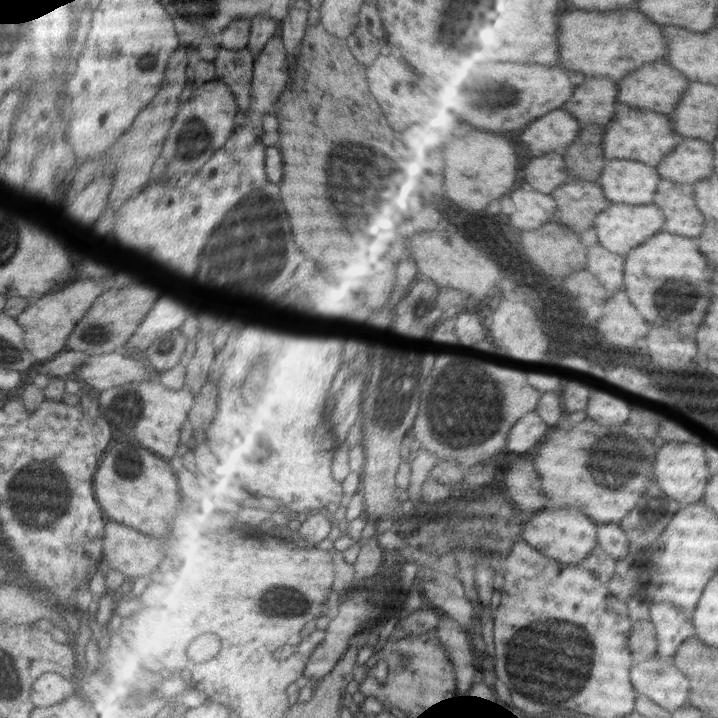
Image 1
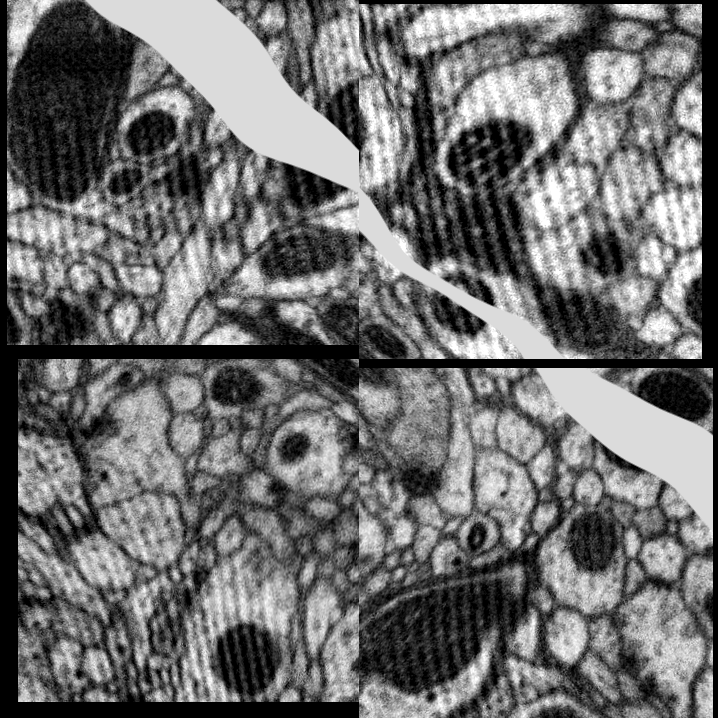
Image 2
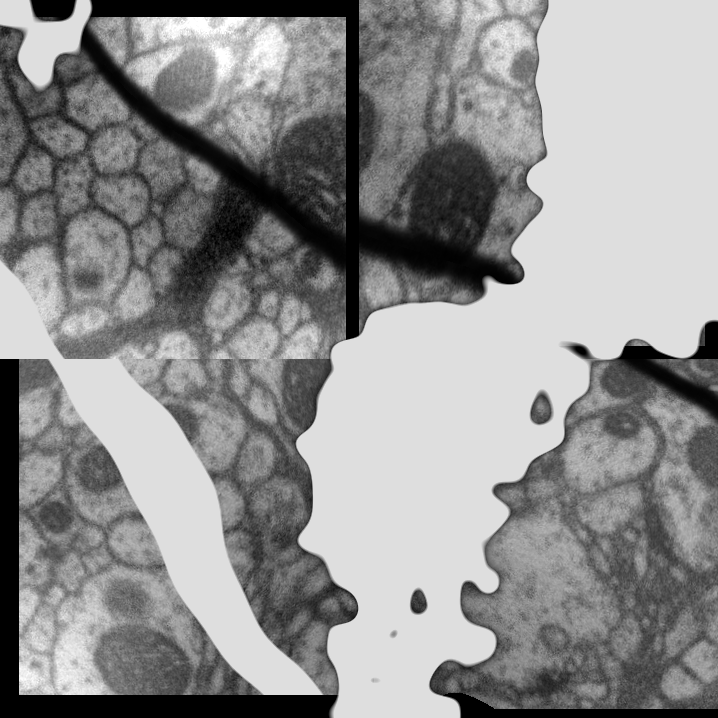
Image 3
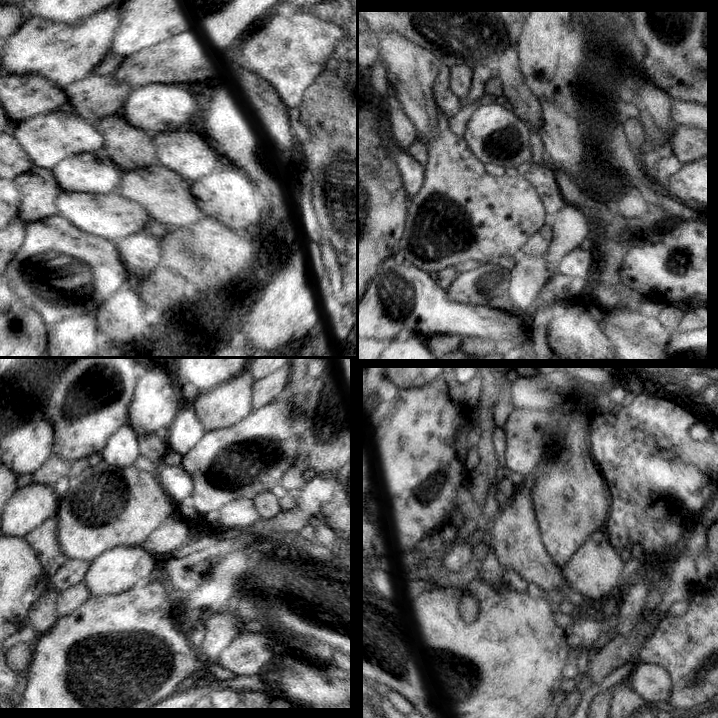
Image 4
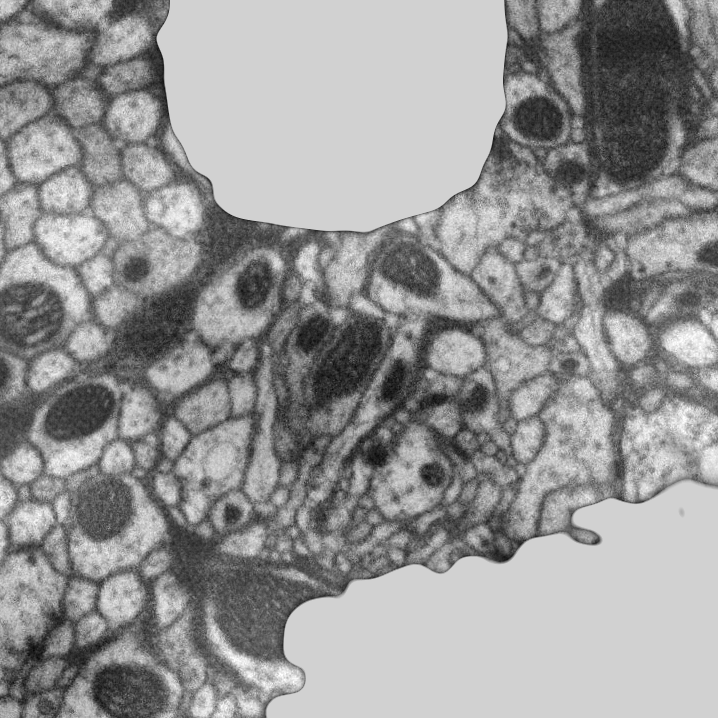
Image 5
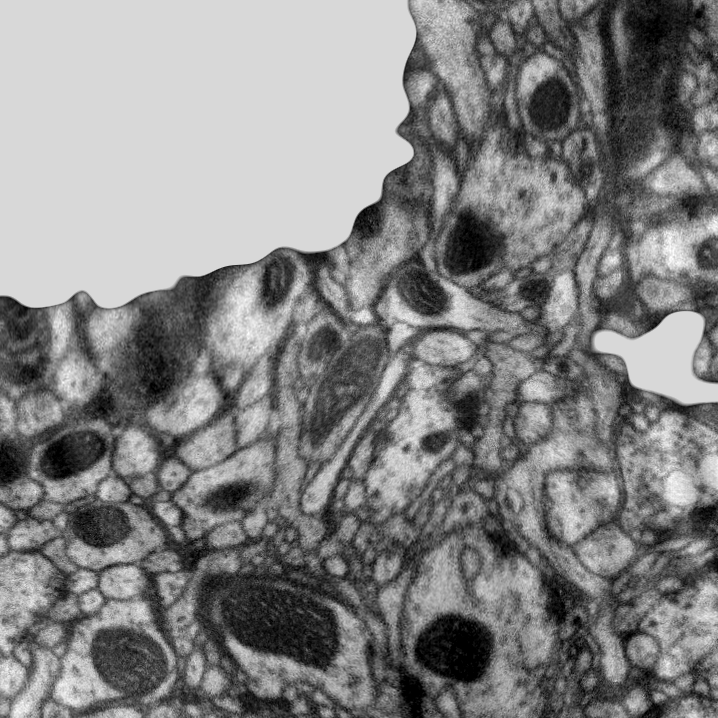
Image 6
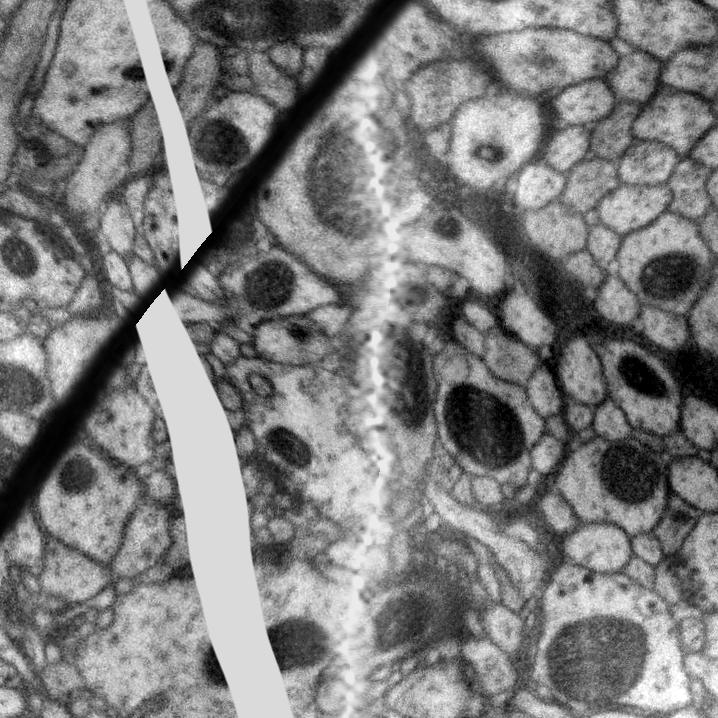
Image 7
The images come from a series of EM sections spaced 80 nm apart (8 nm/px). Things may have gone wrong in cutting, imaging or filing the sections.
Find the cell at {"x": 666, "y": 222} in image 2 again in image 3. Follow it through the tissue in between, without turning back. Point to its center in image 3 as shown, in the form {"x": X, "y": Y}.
{"x": 127, "y": 199}

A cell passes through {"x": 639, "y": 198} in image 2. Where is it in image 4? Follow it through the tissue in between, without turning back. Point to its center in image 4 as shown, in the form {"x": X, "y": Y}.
{"x": 158, "y": 189}

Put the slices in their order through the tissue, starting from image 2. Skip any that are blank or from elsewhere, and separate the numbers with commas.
2, 5, 6, 4, 7, 1, 3

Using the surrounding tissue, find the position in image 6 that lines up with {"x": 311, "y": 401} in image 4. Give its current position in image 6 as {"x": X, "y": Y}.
{"x": 304, "y": 416}

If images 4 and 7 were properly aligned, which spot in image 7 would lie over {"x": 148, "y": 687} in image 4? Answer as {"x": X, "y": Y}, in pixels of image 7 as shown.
{"x": 573, "y": 687}

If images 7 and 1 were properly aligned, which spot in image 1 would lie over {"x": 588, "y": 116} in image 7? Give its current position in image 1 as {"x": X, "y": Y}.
{"x": 564, "y": 143}

